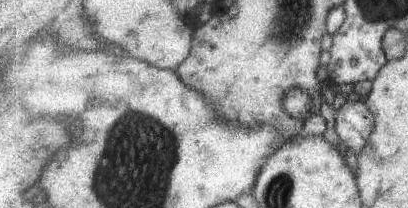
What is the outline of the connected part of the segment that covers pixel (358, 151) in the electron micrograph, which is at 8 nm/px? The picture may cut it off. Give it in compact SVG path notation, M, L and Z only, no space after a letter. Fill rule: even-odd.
M363 99L347 102L336 111L335 131L355 156L360 156L367 149L370 135L374 132L374 115Z

